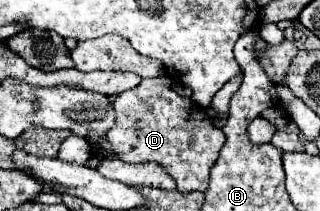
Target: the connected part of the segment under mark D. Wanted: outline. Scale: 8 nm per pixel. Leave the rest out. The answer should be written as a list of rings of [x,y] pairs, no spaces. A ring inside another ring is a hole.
[[[169,76],[143,80],[141,86],[119,94],[113,104],[117,108],[117,126],[109,130],[107,140],[119,160],[129,164],[157,162],[175,178],[181,194],[205,192],[209,188],[209,172],[225,144],[225,134],[211,126],[201,106],[181,98],[169,86]]]

